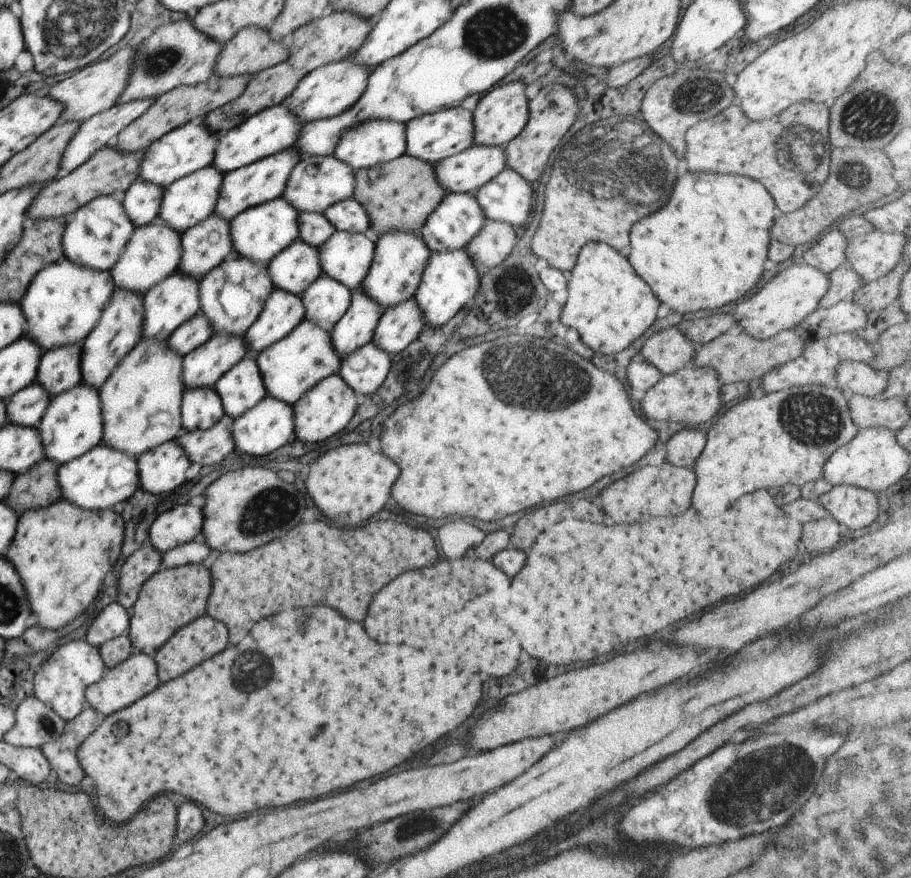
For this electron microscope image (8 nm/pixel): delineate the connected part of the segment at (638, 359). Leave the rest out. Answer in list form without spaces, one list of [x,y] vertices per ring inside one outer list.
[[[636,354],[626,367],[626,380],[629,380],[628,393],[632,400],[642,400],[645,392],[652,388],[664,375],[652,364],[644,360],[642,354]]]

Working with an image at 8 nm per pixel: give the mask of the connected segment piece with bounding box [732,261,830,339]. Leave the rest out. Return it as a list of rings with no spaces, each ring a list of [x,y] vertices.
[[[803,261],[792,263],[789,268],[778,272],[760,290],[746,296],[734,308],[734,318],[738,329],[750,334],[752,338],[768,339],[778,332],[794,329],[812,313],[820,308],[820,300],[830,288],[829,271],[818,270]]]

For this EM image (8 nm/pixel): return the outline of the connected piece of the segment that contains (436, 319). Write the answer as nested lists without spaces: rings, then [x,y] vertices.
[[[465,248],[452,252],[434,252],[430,254],[428,263],[422,272],[420,285],[413,297],[422,310],[422,318],[426,326],[438,328],[452,320],[462,308],[467,307],[480,288],[480,278],[474,260],[468,256]]]

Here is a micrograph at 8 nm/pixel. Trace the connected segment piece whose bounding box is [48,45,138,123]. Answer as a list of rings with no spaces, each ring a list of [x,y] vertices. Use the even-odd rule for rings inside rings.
[[[126,45],[122,50],[108,58],[108,60],[96,61],[93,64],[83,67],[76,73],[64,78],[60,83],[54,84],[50,89],[48,98],[64,104],[64,112],[60,120],[64,122],[83,122],[100,112],[109,110],[116,105],[120,94],[128,86],[128,78],[132,72],[134,56],[136,56],[137,46]]]

